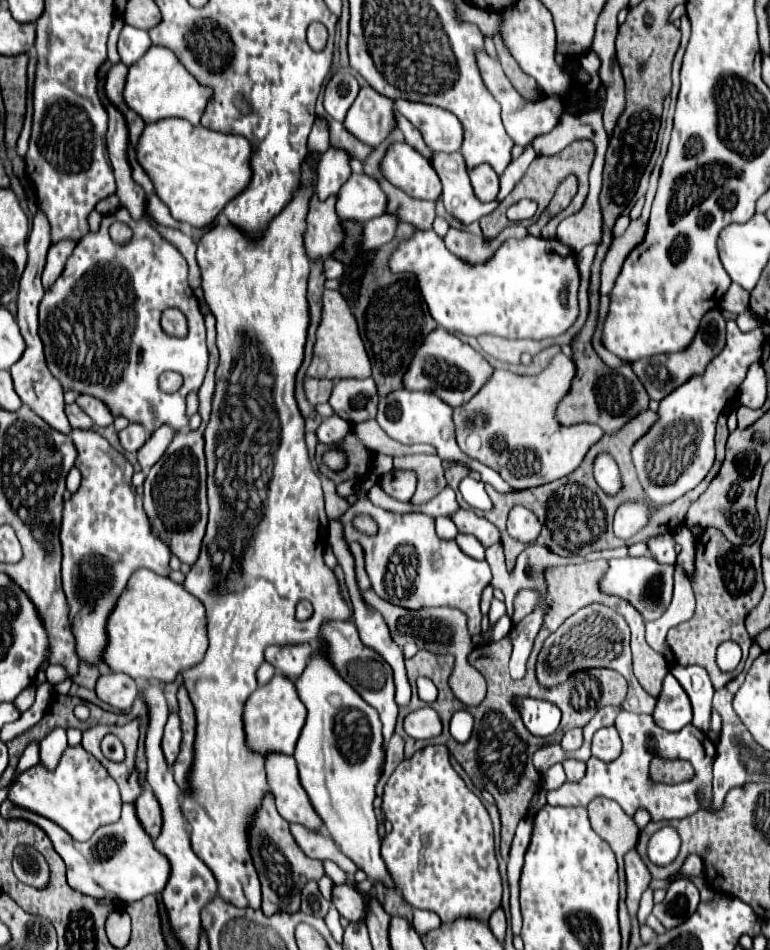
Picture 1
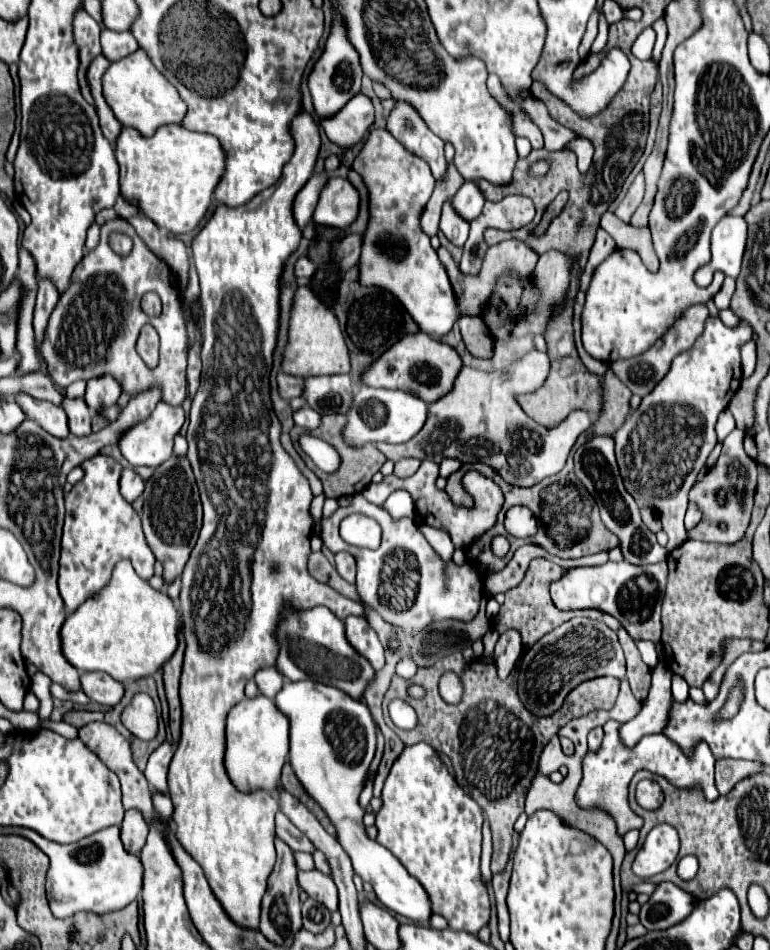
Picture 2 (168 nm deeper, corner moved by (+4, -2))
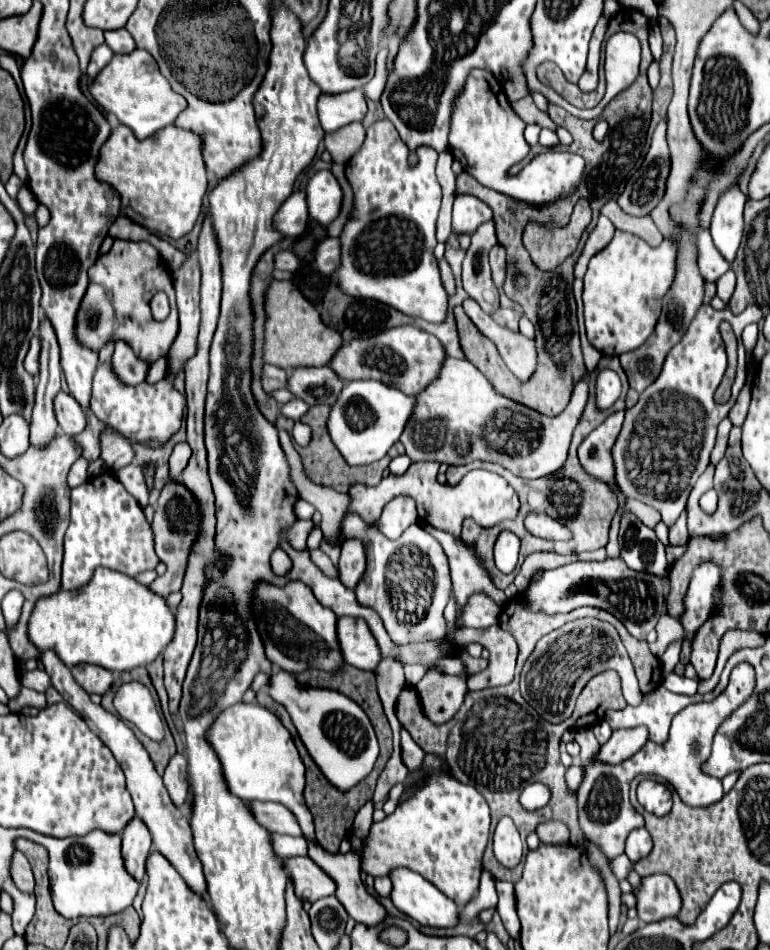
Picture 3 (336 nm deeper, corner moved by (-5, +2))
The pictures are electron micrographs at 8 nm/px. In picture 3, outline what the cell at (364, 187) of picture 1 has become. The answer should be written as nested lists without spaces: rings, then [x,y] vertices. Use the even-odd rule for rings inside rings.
[[[329,170],[317,172],[309,180],[305,192],[307,192],[307,204],[309,204],[311,218],[327,226],[339,216],[341,202],[343,202],[343,190],[337,178]]]

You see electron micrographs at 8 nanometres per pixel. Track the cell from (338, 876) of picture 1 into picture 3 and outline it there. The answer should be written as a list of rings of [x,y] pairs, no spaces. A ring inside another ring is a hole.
[[[273,834],[273,848],[285,860],[295,858],[295,856],[307,856],[307,840],[303,836],[293,838],[293,836]]]

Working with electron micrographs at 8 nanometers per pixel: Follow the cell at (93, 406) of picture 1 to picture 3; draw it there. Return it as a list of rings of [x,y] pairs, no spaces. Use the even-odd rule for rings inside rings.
[[[117,342],[115,352],[111,356],[111,368],[115,368],[115,376],[119,376],[119,380],[123,380],[123,384],[137,386],[145,380],[149,364],[135,358],[133,350],[125,342]]]

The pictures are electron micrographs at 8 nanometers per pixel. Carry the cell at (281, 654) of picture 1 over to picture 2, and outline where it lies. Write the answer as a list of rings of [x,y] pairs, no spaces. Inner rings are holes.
[[[274,666],[270,668],[262,668],[254,674],[254,682],[258,686],[258,692],[262,696],[268,696],[268,698],[274,698],[278,688],[282,688],[282,682],[284,682],[284,676],[280,672],[276,672]]]

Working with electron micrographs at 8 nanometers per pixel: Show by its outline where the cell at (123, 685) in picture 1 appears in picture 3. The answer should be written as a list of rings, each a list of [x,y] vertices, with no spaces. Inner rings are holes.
[[[79,664],[79,666],[73,666],[71,668],[75,680],[89,692],[89,694],[105,694],[113,682],[115,682],[115,676],[113,672],[109,672],[107,668],[101,668],[101,666],[95,666],[95,664]]]

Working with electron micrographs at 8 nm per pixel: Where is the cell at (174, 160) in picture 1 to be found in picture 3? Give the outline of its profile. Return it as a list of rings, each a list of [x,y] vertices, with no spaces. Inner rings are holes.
[[[117,126],[97,162],[97,176],[121,194],[121,212],[141,226],[173,240],[189,234],[207,194],[203,138],[191,130],[167,126],[147,140],[135,140],[127,126]]]

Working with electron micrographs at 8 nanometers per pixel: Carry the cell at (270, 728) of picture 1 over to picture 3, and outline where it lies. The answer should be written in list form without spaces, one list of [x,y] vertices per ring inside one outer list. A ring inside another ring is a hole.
[[[239,702],[217,716],[207,738],[211,740],[211,746],[223,764],[227,786],[235,796],[243,800],[271,800],[287,806],[297,816],[303,836],[317,844],[315,824],[303,800],[305,766],[291,740],[291,734],[271,710],[257,702]]]

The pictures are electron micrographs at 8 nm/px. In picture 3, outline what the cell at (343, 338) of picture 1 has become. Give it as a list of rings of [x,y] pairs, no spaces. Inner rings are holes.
[[[275,280],[267,292],[267,346],[265,362],[287,372],[301,366],[329,366],[335,352],[343,346],[343,338],[335,328],[323,324],[315,306],[301,294],[295,282]]]

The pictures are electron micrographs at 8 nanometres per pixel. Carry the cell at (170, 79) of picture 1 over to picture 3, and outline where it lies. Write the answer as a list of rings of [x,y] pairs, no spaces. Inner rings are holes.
[[[133,50],[131,54],[115,54],[113,60],[99,72],[91,84],[91,94],[105,112],[111,112],[119,118],[121,124],[129,126],[139,140],[153,136],[161,128],[175,124],[175,118],[187,102],[177,94],[167,78],[159,72],[155,58],[145,50]]]

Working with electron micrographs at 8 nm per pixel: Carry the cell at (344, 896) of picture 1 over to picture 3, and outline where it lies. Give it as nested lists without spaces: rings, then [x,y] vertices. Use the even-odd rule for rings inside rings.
[[[307,856],[293,858],[285,862],[285,866],[287,866],[287,874],[293,878],[295,894],[301,900],[315,902],[323,896],[335,894],[335,882],[331,882],[331,876],[327,876],[327,872],[323,872],[323,868],[319,868]]]

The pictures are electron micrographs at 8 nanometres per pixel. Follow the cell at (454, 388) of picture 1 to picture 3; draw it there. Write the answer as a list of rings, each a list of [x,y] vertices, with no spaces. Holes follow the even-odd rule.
[[[399,326],[381,332],[373,338],[345,342],[343,348],[331,360],[331,368],[345,380],[379,380],[383,384],[395,386],[409,396],[417,396],[443,368],[447,352],[443,344],[433,336],[415,326]]]

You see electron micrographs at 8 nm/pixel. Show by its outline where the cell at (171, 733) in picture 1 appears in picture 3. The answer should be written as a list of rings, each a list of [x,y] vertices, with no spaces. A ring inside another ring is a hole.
[[[175,754],[165,772],[163,772],[163,782],[169,790],[169,796],[175,806],[181,806],[187,798],[187,760],[183,754]]]

